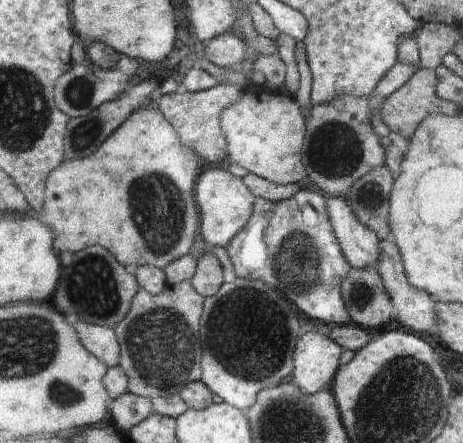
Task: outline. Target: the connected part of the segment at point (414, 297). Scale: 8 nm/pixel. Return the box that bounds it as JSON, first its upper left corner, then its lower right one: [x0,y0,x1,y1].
[376,234,438,333]

